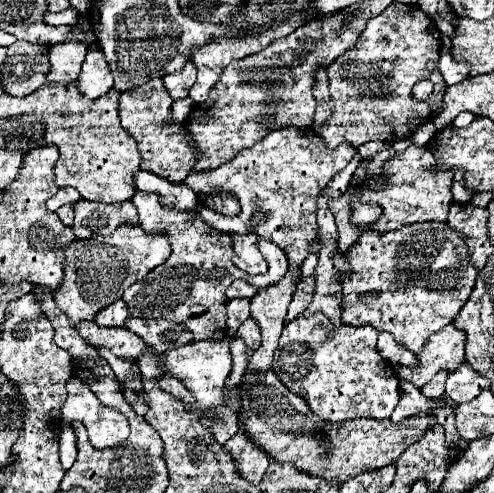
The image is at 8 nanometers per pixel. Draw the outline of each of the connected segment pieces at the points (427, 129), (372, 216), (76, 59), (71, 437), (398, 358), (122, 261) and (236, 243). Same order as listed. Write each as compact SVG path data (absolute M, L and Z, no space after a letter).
M425 120L425 122L417 128L417 132L413 134L413 142L415 142L415 144L427 144L427 142L433 138L435 132L437 132L435 124L433 124L431 120Z
M353 200L351 220L353 220L357 226L367 228L373 220L377 220L379 214L381 214L381 208L379 208L377 204L361 204L359 200Z
M69 38L61 44L55 44L49 52L51 72L47 76L47 82L49 84L51 82L67 84L67 82L77 80L87 50L89 50L87 44L83 40L77 40L77 38Z
M65 422L63 428L61 428L59 456L61 456L61 464L63 464L65 470L69 470L73 466L73 462L77 460L77 436L75 436L69 422Z
M380 332L377 340L377 350L389 364L401 364L401 366L411 366L417 364L415 354L399 346L393 339L393 336L387 332Z
M121 226L111 236L99 236L89 240L77 240L67 246L65 252L65 276L61 288L53 292L57 306L67 314L71 324L81 320L93 320L99 310L117 302L125 288L141 280L149 270L157 268L169 256L169 240L165 236L149 236L143 228Z
M231 234L233 238L233 264L247 274L265 274L267 262L257 248L257 234Z

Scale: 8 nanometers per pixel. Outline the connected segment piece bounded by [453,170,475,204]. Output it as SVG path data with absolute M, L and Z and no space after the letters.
M457 170L455 178L459 178L459 180L455 180L455 186L453 186L453 200L455 200L455 202L461 202L461 204L463 204L463 202L471 202L471 198L475 196L475 192L463 188L463 186L465 186L465 182L463 182L463 172Z

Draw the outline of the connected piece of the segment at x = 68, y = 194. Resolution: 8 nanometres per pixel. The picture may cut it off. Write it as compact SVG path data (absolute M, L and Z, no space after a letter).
M59 188L57 194L47 200L47 208L55 212L55 210L59 210L61 206L73 204L73 202L77 202L77 200L81 200L81 194L79 194L75 188Z

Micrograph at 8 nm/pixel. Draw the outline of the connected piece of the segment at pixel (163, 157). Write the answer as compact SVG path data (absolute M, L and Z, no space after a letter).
M149 80L147 86L141 86L141 88L135 88L135 90L129 90L129 92L121 94L119 114L121 114L121 126L137 142L137 148L139 148L139 154L141 154L141 170L157 174L157 176L169 180L171 184L183 184L185 178L189 174L193 174L193 168L195 168L195 162L197 162L197 148L193 146L193 140L189 138L185 122L171 122L171 118L169 118L171 104L173 104L173 98L165 90L163 80Z

